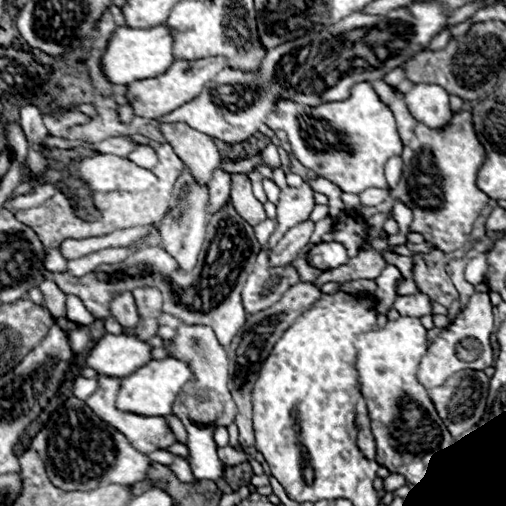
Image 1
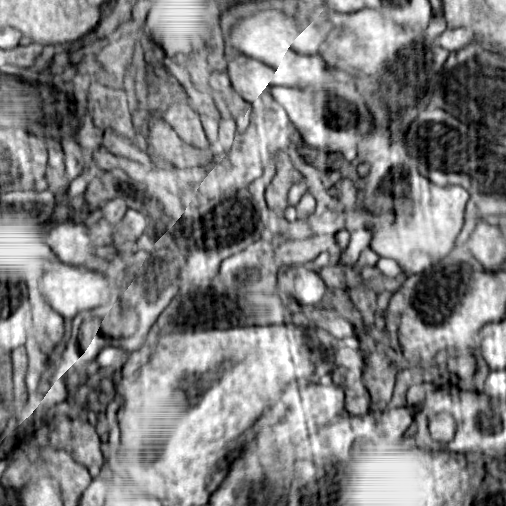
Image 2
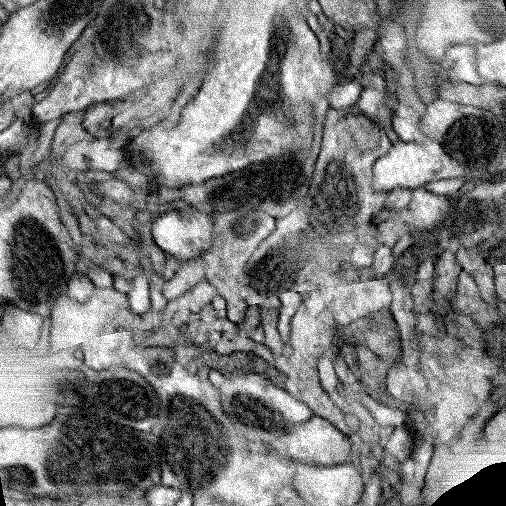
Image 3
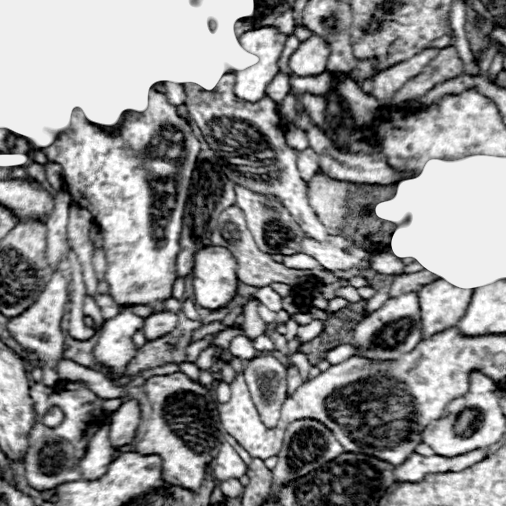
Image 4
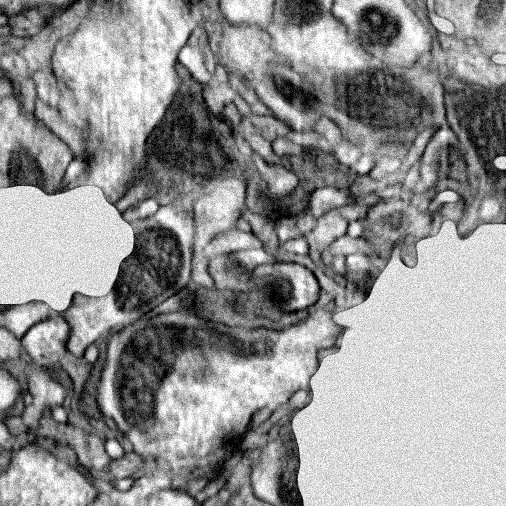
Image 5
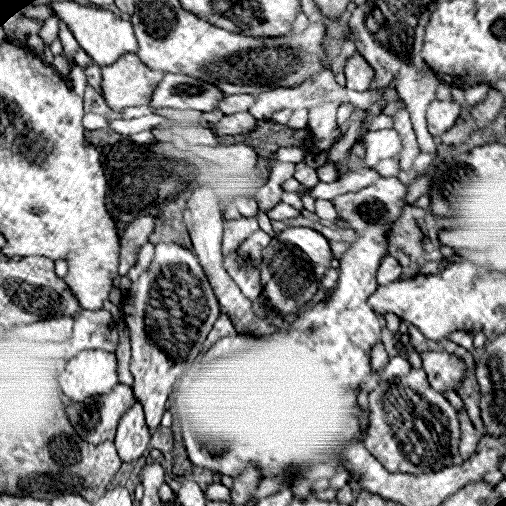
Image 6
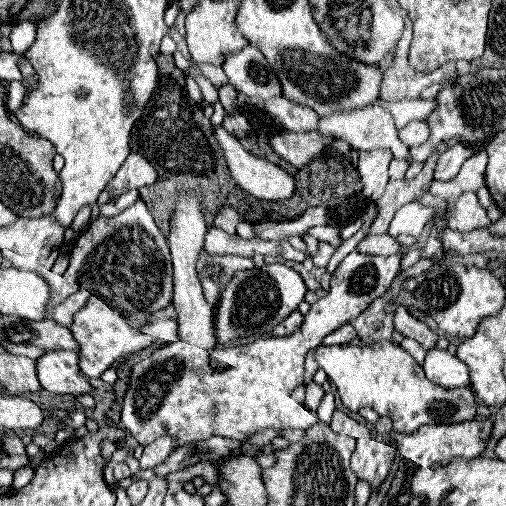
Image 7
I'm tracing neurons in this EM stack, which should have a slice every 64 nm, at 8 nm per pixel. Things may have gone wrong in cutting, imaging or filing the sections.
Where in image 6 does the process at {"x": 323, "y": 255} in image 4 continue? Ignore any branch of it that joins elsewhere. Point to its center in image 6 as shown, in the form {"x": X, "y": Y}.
{"x": 204, "y": 215}

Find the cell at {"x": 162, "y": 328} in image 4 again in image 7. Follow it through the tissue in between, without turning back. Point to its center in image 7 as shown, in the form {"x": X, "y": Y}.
{"x": 341, "y": 336}

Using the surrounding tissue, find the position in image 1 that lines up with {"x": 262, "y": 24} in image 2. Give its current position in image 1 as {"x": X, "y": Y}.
{"x": 107, "y": 51}

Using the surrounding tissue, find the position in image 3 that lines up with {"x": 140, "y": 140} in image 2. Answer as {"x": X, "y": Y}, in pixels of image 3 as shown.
{"x": 407, "y": 334}

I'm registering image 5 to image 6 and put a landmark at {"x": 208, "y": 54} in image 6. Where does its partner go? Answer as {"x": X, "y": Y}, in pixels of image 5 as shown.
{"x": 324, "y": 61}

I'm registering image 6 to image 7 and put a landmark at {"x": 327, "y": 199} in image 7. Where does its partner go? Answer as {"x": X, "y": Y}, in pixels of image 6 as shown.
{"x": 286, "y": 152}

